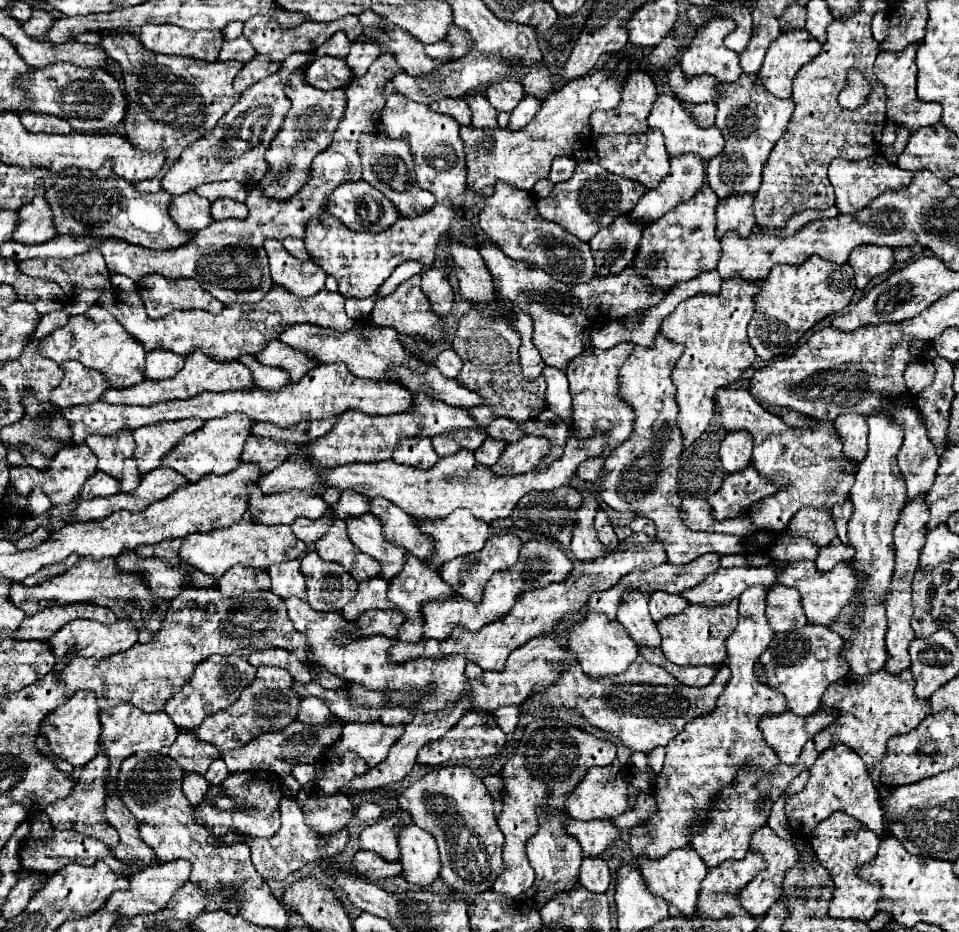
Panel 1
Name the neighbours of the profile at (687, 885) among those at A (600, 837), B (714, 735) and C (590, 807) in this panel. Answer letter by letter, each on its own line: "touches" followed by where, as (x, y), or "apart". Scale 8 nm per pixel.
A: apart
B: touches (664, 854)
C: apart

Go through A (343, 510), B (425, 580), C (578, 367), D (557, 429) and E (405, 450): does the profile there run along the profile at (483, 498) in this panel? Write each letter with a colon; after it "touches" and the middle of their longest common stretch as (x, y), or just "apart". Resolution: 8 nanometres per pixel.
A: touches (357, 492)
B: apart
C: touches (588, 438)
D: touches (555, 459)
E: touches (415, 467)

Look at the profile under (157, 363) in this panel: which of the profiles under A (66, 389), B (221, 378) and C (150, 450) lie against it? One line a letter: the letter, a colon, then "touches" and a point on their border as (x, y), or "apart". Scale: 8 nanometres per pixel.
A: apart
B: touches (169, 377)
C: apart

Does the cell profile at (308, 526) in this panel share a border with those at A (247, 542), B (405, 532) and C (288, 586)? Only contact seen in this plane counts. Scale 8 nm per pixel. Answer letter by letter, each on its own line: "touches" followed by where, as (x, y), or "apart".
A: touches (296, 535)
B: apart
C: apart

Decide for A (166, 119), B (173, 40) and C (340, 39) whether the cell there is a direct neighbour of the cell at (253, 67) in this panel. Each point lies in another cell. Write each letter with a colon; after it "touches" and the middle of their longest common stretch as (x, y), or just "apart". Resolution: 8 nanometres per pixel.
A: touches (234, 78)
B: apart
C: apart

